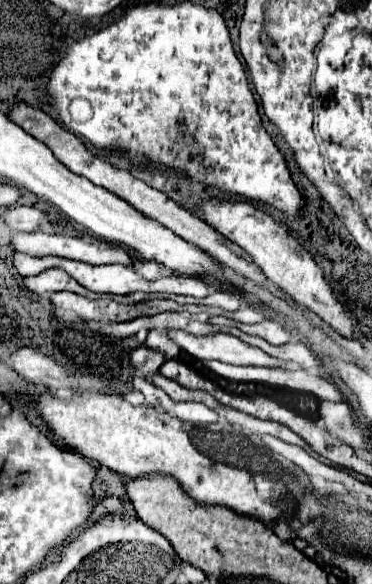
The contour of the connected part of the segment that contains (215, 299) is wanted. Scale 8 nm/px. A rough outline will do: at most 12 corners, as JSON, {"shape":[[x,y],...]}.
{"shape":[[214,291],[204,305],[236,311],[242,305],[230,291]]}

